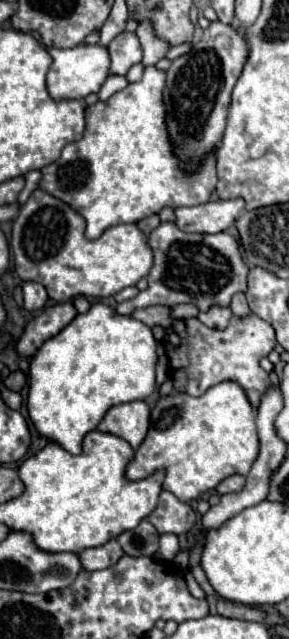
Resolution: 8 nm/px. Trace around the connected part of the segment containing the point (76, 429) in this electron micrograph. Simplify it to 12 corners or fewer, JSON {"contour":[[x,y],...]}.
{"contour":[[95,303],[35,353],[29,419],[71,455],[155,391],[157,341]]}

